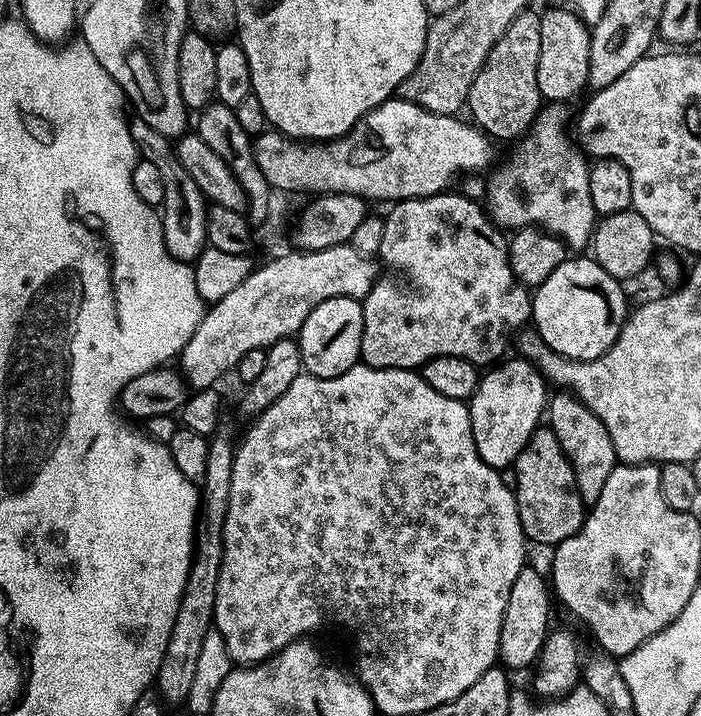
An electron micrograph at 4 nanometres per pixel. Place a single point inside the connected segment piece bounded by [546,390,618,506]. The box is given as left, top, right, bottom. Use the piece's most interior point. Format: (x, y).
(584, 439)

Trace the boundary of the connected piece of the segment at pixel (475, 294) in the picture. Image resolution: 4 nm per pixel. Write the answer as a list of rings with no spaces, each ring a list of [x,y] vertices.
[[[448,195],[421,196],[393,203],[388,216],[383,217],[382,256],[404,267],[416,292],[403,292],[398,285],[380,278],[364,297],[360,359],[371,368],[416,370],[439,356],[456,356],[477,366],[492,366],[504,356],[508,332],[516,332],[529,323],[532,296],[510,270],[505,233],[470,197]]]

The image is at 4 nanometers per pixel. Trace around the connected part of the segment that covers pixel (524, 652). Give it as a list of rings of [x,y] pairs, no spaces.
[[[526,566],[518,574],[518,578],[514,578],[514,586],[510,586],[510,598],[506,602],[506,614],[502,614],[502,634],[500,635],[500,654],[499,663],[505,669],[512,668],[528,668],[539,661],[540,651],[544,649],[544,643],[548,641],[550,625],[548,625],[548,607],[552,602],[548,598],[550,596],[550,586],[546,581],[545,573],[539,572],[537,568]]]

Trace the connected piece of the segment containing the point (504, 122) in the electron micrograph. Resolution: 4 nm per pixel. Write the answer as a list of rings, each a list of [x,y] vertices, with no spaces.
[[[519,12],[502,38],[494,42],[482,70],[478,70],[470,86],[467,111],[472,111],[471,119],[489,137],[497,141],[512,140],[515,136],[523,137],[531,129],[542,107],[538,90],[538,50],[542,50],[540,12]]]

